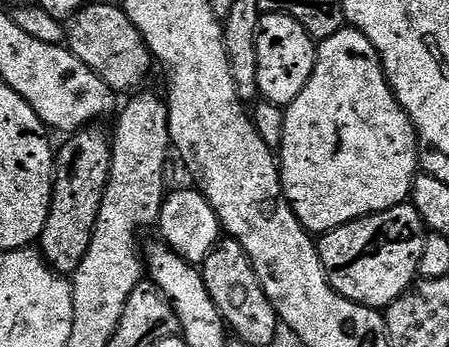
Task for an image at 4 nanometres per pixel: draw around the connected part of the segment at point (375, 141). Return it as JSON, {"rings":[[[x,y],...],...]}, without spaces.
{"rings":[[[343,28],[317,43],[312,76],[308,80],[308,84],[304,84],[304,92],[300,92],[300,96],[296,96],[296,100],[292,100],[290,105],[285,107],[285,111],[284,140],[280,147],[282,194],[288,200],[291,208],[294,209],[294,215],[298,217],[300,224],[310,231],[311,235],[327,234],[329,230],[340,228],[354,218],[363,218],[369,214],[383,214],[384,211],[391,210],[394,206],[403,205],[411,197],[414,178],[420,170],[418,133],[414,131],[412,120],[404,112],[404,108],[396,100],[392,88],[386,82],[386,73],[382,70],[382,61],[376,48],[372,48],[372,44],[359,30]]]}

